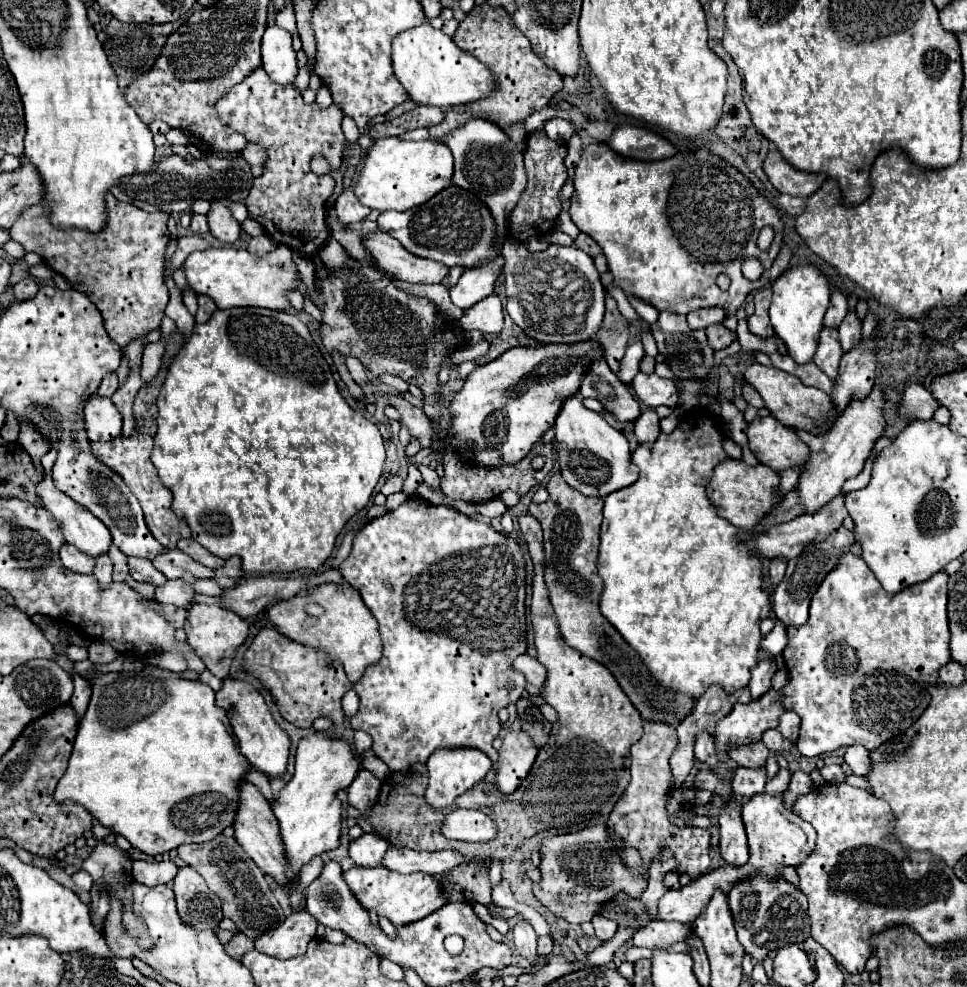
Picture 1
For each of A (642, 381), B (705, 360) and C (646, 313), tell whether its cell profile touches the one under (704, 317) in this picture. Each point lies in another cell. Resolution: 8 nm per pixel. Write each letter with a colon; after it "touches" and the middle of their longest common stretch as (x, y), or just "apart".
A: apart
B: touches (690, 326)
C: apart

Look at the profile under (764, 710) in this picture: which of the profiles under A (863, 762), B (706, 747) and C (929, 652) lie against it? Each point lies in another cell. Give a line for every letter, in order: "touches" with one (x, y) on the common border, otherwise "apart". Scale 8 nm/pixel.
A: apart
B: touches (714, 744)
C: touches (782, 701)

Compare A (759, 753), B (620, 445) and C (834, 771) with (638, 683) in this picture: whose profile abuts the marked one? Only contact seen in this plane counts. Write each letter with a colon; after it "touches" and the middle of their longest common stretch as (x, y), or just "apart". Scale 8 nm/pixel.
A: apart
B: touches (575, 488)
C: apart

